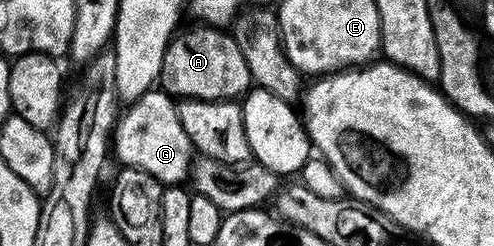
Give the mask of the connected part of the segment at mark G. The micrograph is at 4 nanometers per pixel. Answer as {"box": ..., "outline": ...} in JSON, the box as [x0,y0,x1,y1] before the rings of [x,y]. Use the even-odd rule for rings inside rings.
{"box":[118,89,194,186],"outline":[[[153,89],[129,104],[120,118],[124,121],[124,151],[118,161],[126,167],[147,171],[165,186],[187,180],[194,158],[193,143],[188,136],[175,100],[161,89]]]}

